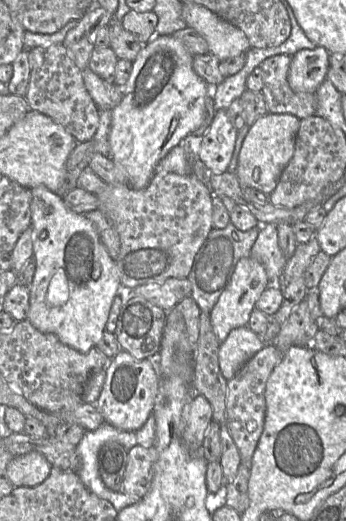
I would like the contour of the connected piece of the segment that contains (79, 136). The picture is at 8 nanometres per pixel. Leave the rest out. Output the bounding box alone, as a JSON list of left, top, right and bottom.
[25,44,99,142]

